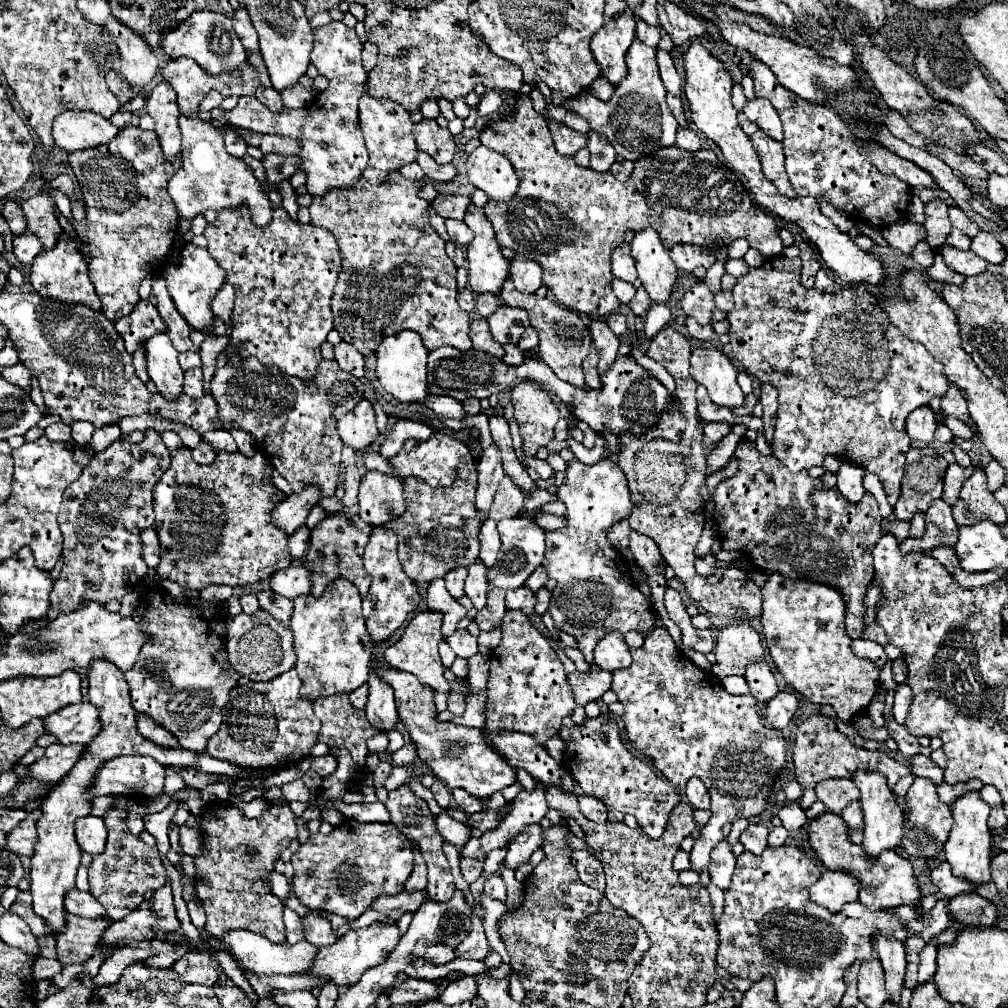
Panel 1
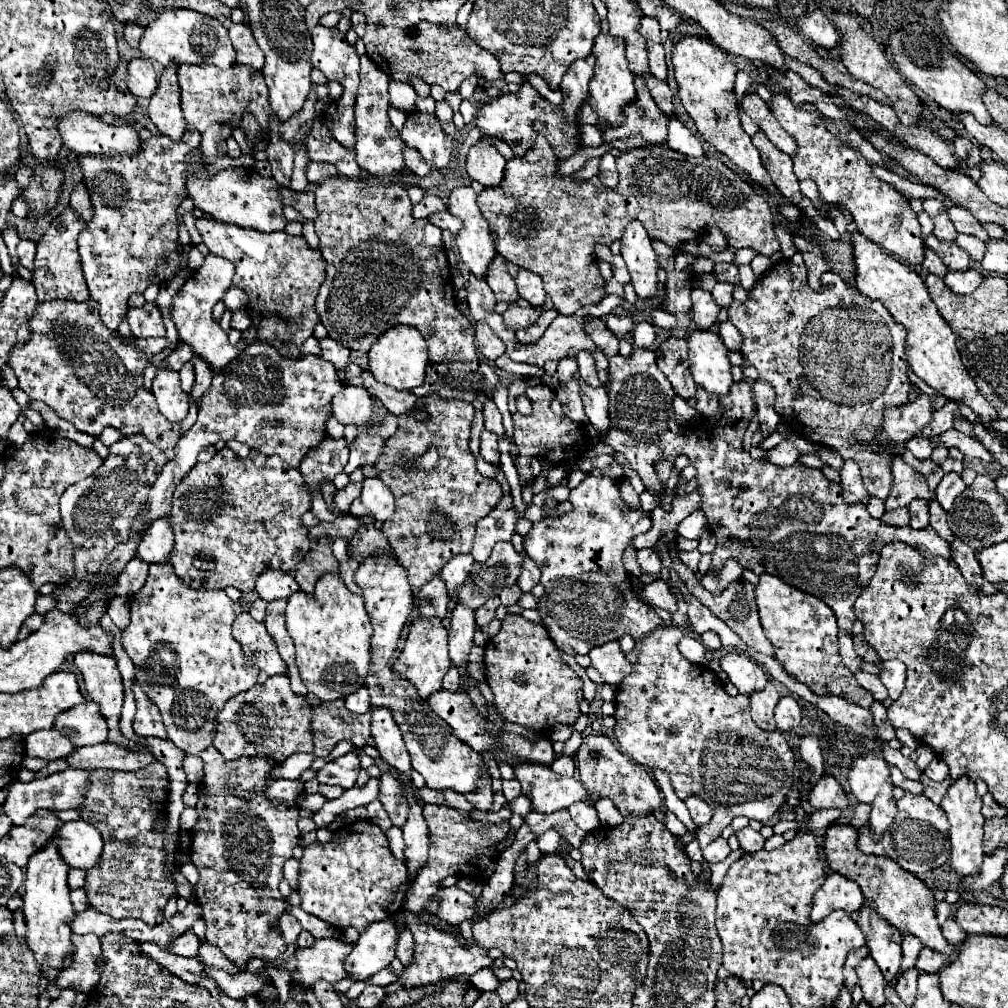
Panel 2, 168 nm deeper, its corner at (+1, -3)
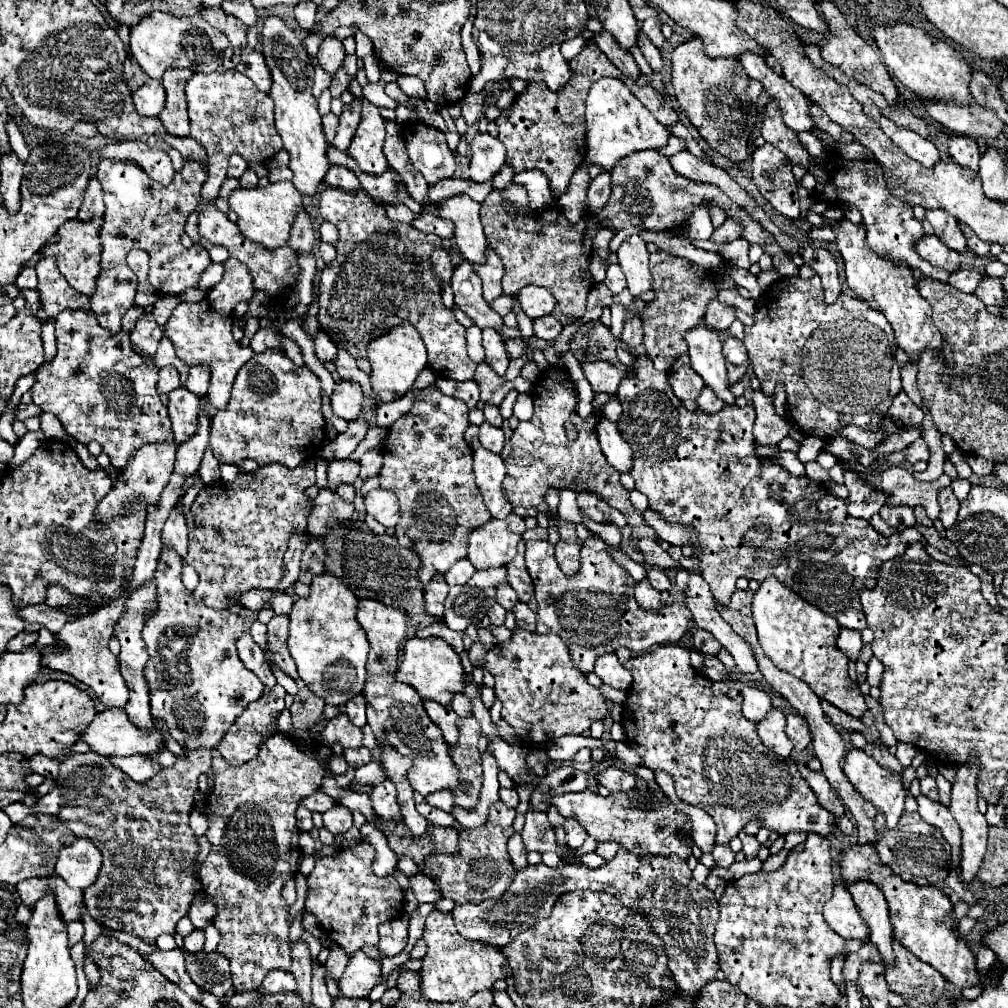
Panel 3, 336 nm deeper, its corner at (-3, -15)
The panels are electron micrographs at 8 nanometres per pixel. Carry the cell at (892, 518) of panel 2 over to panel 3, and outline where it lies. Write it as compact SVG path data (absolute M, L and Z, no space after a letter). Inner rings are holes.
M884 505L880 509L880 515L882 519L890 525L890 527L900 527L900 529L906 529L906 527L914 527L916 519L914 519L914 513L908 505Z

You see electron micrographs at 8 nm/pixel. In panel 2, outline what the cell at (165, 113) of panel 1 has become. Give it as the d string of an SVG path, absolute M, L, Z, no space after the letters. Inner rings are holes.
M170 63L160 81L156 93L150 97L148 103L148 115L160 135L170 137L172 141L180 141L182 133L186 131L186 123L180 109L180 89L176 79L176 63Z

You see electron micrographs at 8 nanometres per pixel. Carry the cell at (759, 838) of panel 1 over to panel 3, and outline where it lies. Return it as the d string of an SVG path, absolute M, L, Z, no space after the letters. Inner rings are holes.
M740 831L740 833L738 833L738 837L740 837L740 841L742 841L742 847L744 847L742 851L744 851L746 859L756 857L756 855L758 855L758 849L760 849L758 839L756 839L756 837L752 837L752 835L746 835L744 831Z

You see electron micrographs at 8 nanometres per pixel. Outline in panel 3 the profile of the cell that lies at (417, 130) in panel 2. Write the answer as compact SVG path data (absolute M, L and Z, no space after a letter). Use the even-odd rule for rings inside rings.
M406 121L402 125L402 139L410 165L424 175L430 187L456 175L454 151L448 147L442 131L422 121Z

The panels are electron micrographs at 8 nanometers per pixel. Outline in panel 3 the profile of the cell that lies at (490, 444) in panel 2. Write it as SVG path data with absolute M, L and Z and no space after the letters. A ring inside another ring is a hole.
M484 421L484 423L480 425L478 439L480 439L480 443L482 443L488 451L492 451L492 453L496 453L496 455L502 453L502 447L504 447L504 433L502 433L502 429L492 427L488 421Z

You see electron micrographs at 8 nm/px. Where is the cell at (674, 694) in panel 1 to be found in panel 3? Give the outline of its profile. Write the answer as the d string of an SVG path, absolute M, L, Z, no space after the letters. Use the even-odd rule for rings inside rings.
M660 645L660 647L652 647L652 651L646 651L638 657L632 657L626 665L624 665L632 677L634 677L634 683L628 691L628 703L624 705L624 711L622 711L622 727L624 727L624 733L626 733L626 743L642 757L644 765L650 767L650 769L664 769L666 773L670 773L674 777L674 783L676 783L676 795L684 801L684 803L690 803L694 807L700 807L702 811L706 811L716 827L718 827L718 833L716 833L716 843L730 843L730 839L734 839L738 835L738 831L752 819L762 819L764 821L764 827L768 829L774 829L778 831L780 835L786 835L790 831L804 831L804 833L818 833L822 837L828 837L832 833L836 833L836 817L832 813L828 813L816 799L814 791L808 787L808 783L802 779L802 775L798 773L798 767L792 759L780 759L780 755L772 755L772 751L768 751L764 747L764 743L760 741L758 733L756 733L756 727L754 723L748 723L748 719L744 719L742 715L742 695L738 695L736 699L730 699L728 695L712 695L710 687L712 687L712 681L708 681L706 677L702 677L692 665L690 665L690 653L680 647L680 645Z

